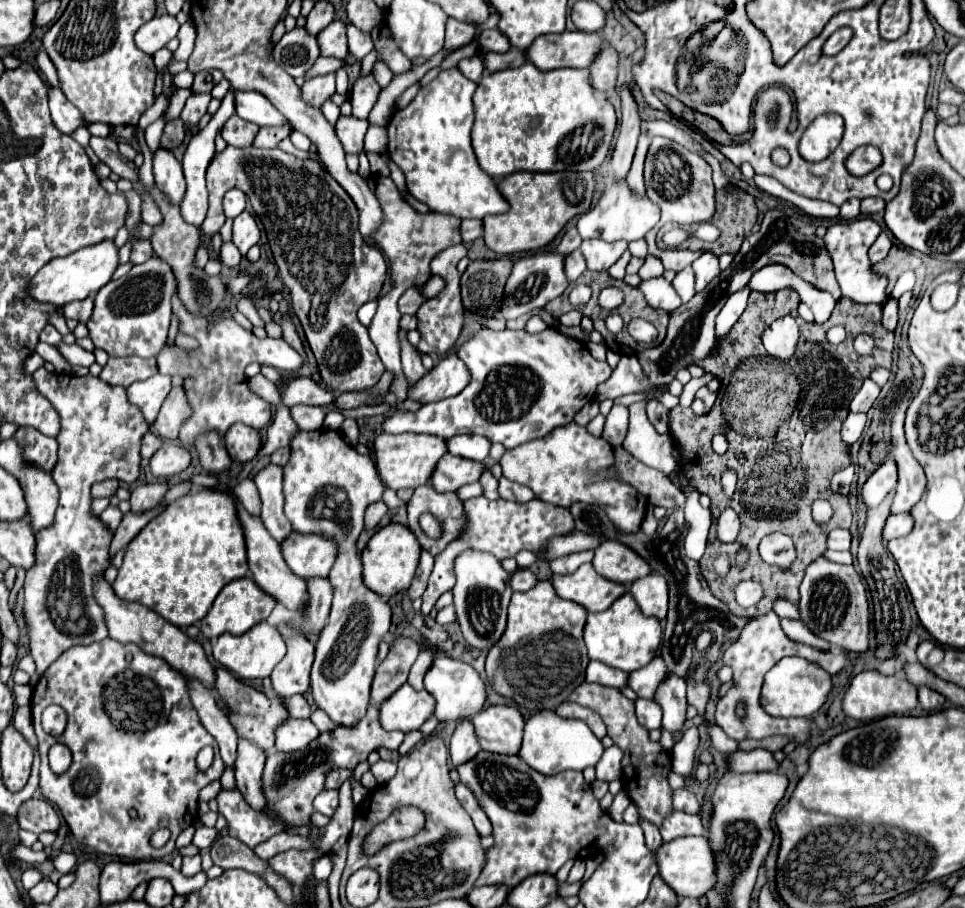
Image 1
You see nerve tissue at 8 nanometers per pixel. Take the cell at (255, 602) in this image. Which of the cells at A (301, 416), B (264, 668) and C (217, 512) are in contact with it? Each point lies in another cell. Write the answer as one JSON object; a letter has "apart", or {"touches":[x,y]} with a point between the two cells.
{"A":"apart","B":{"touches":[242,633]},"C":{"touches":[218,594]}}

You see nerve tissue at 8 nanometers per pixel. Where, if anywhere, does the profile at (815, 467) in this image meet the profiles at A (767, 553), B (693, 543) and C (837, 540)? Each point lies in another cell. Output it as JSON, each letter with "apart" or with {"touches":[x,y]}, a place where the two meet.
{"A":{"touches":[776,565]},"B":{"touches":[707,542]},"C":{"touches":[830,531]}}

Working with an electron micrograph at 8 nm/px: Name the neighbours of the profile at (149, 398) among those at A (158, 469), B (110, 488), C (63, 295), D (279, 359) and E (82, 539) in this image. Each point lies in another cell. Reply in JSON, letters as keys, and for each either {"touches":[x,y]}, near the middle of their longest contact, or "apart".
{"A":"apart","B":"apart","C":"apart","D":{"touches":[164,374]},"E":{"touches":[135,407]}}

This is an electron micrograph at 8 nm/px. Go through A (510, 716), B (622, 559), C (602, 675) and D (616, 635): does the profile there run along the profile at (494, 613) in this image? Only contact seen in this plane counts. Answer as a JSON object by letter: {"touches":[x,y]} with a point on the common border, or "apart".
{"A":"apart","B":"apart","C":"apart","D":"apart"}

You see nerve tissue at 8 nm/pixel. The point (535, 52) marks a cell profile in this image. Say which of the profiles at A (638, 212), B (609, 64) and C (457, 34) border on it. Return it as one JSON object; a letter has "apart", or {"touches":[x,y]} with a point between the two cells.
{"A":"apart","B":{"touches":[596,55]},"C":"apart"}

